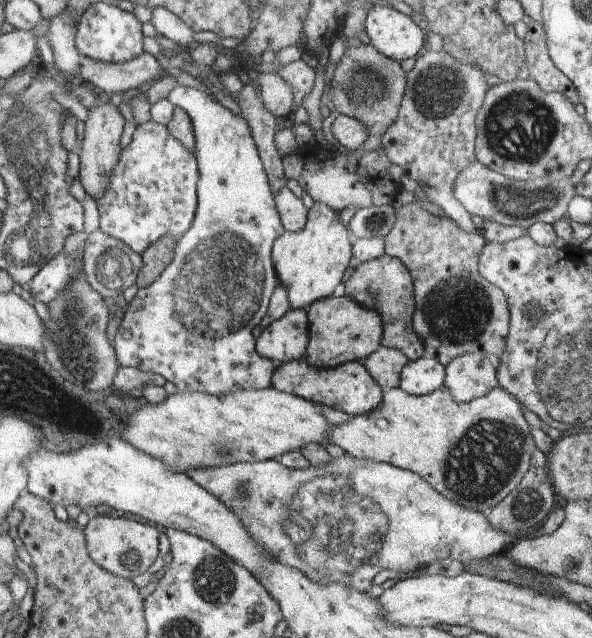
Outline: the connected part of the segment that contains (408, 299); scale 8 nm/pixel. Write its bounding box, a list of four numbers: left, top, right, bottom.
[344,254,427,361]

